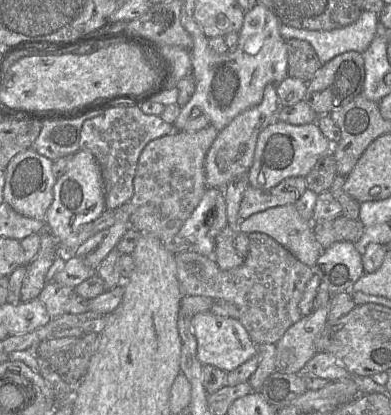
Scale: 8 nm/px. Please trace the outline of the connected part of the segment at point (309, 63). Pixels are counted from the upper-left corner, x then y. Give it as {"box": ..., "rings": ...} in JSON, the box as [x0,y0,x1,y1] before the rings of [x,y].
{"box":[285,39,322,82],"rings":[[[288,39],[285,42],[288,75],[309,82],[322,67],[314,48],[304,40]]]}

